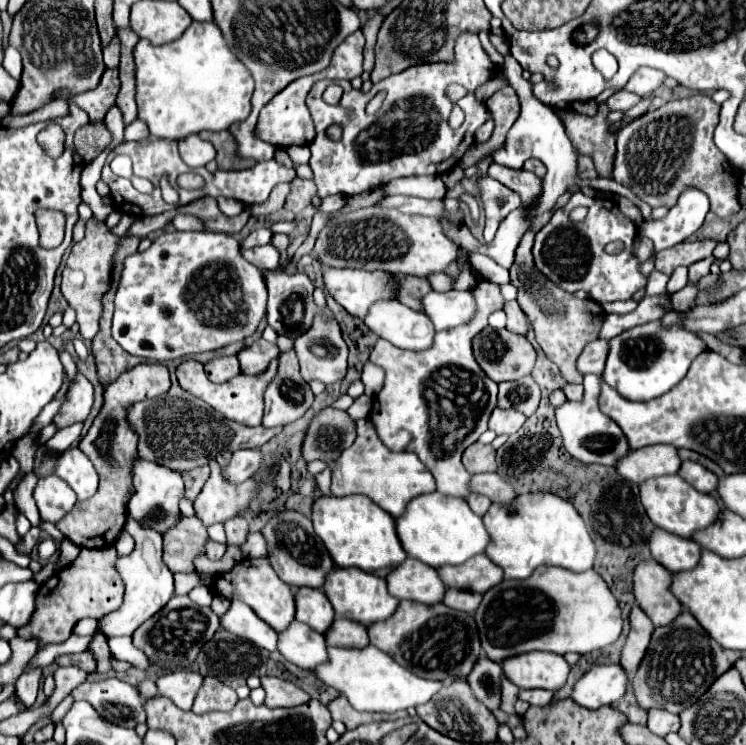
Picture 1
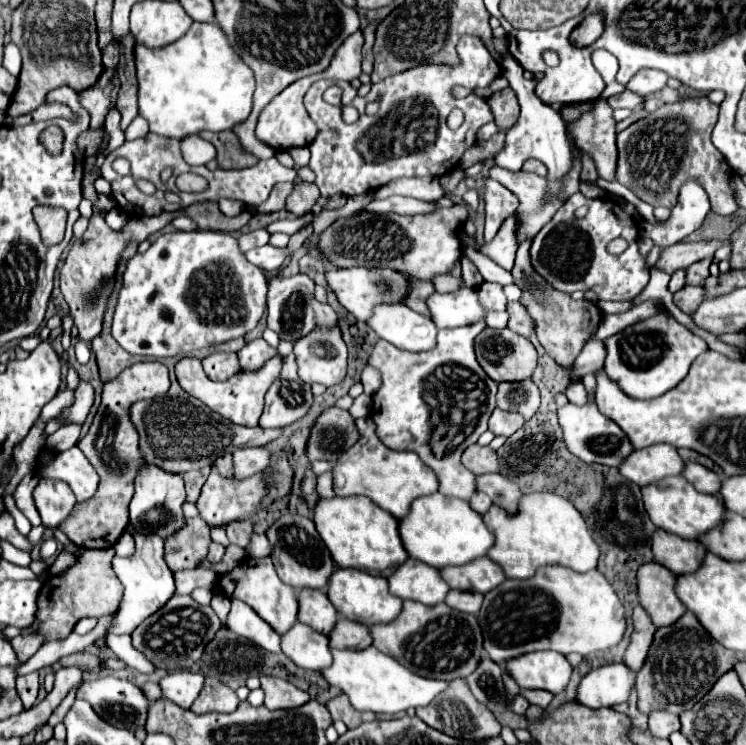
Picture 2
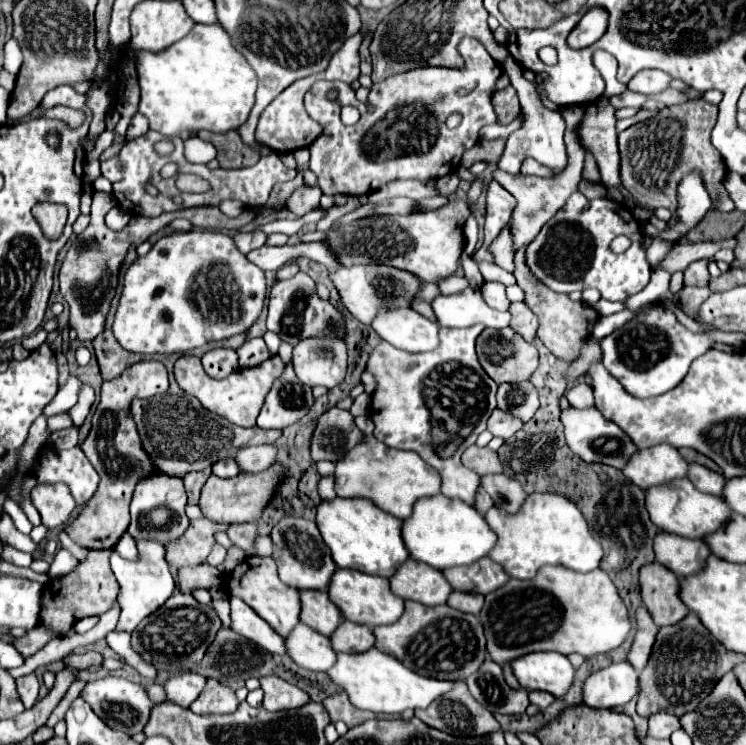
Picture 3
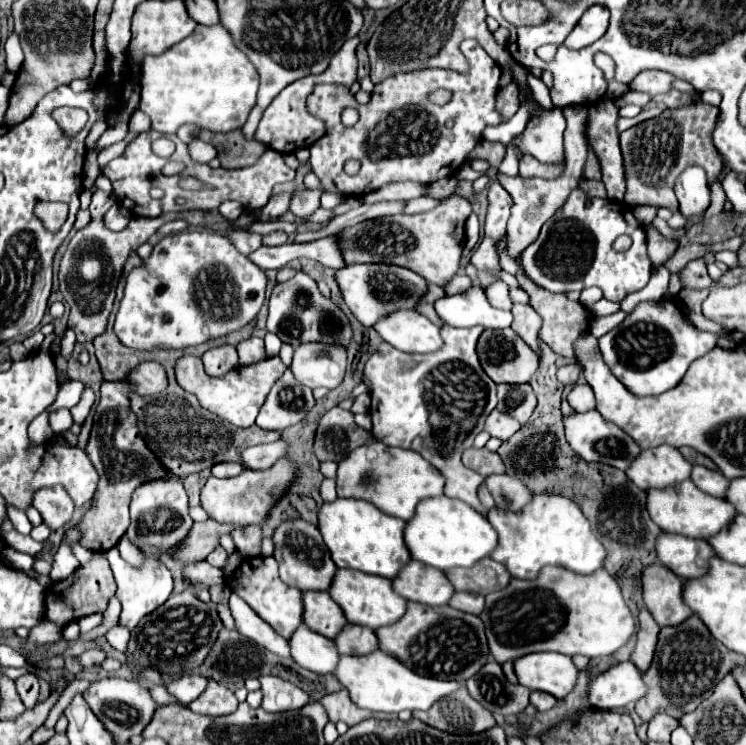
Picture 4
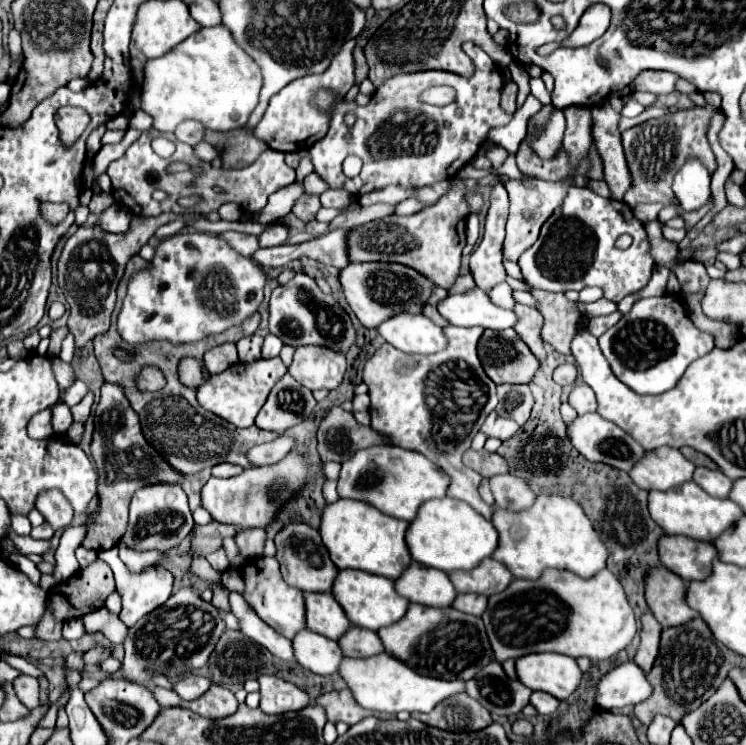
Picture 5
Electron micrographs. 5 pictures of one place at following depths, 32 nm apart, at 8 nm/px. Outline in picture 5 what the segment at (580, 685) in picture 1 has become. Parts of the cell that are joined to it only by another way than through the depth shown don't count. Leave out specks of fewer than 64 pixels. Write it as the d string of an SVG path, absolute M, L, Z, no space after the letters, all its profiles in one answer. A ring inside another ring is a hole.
M622 662L596 682L596 704L602 710L618 710L646 700L652 686L634 662Z

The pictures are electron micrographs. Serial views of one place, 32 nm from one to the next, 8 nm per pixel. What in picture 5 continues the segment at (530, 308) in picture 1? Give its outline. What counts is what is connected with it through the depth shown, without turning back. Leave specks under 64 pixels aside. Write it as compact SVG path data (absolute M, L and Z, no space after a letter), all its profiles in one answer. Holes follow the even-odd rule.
M530 284L528 292L538 302L538 312L544 316L542 340L548 342L556 352L570 356L570 342L580 330L580 310L576 302L570 302L564 294L552 294L546 290L536 290Z

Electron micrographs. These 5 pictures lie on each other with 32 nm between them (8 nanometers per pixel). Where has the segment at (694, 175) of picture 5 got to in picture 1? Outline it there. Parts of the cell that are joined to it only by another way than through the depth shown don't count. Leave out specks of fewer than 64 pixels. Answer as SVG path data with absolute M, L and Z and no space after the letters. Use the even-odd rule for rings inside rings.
M688 188L678 198L678 204L668 210L660 220L648 220L638 228L638 234L648 236L654 242L656 252L672 248L692 236L704 222L710 204L704 192Z

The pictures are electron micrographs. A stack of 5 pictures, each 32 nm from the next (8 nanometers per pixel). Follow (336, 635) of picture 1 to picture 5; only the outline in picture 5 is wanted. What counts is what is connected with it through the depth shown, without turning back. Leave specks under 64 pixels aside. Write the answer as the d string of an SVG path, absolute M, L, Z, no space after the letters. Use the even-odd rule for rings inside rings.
M350 626L348 632L340 636L338 644L344 656L348 658L368 658L368 656L384 652L378 634L360 626Z

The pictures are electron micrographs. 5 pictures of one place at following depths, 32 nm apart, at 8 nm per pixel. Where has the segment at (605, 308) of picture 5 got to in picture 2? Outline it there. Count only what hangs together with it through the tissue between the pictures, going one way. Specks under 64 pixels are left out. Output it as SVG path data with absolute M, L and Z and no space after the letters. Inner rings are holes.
M602 301L597 303L598 307L604 315L612 314L612 312L626 312L633 308L631 301Z

